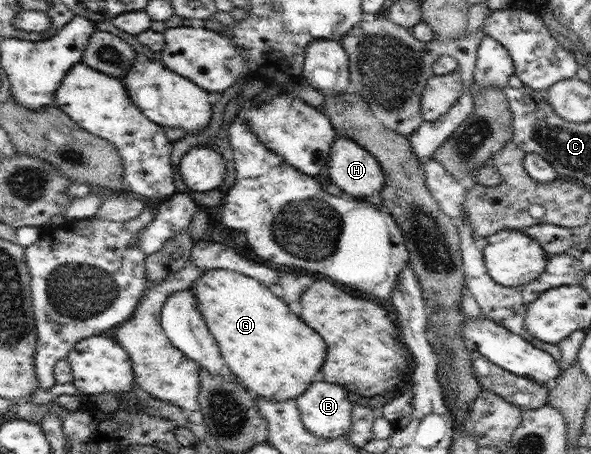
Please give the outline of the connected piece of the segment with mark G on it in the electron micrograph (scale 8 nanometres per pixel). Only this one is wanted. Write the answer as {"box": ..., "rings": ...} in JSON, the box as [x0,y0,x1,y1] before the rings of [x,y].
{"box":[190,269,328,403],"rings":[[[210,269],[204,271],[190,288],[196,294],[198,308],[217,341],[224,363],[254,398],[263,398],[272,403],[296,400],[312,384],[314,375],[322,371],[328,351],[324,339],[304,321],[300,321],[298,315],[290,313],[290,306],[260,281],[230,269]]]}

